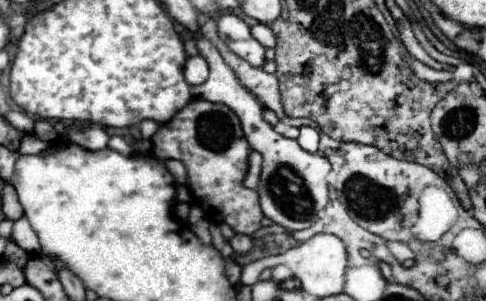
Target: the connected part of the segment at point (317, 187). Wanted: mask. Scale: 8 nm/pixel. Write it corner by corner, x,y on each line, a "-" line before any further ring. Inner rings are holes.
199,37
197,47
199,47
201,55
205,55
211,73
209,73
209,79
203,85
193,87
191,93
201,99
225,103
231,111
235,111
235,115
241,121
249,147
263,155
263,167
261,167
261,179
259,179
257,191
259,191
261,209
263,209
265,217
269,217
273,223
277,223
285,229
291,229
291,231
313,225
317,213
327,205
327,199
329,199
329,185
327,185
327,175
331,171
329,159
301,149
301,145
295,139
287,139
287,137
279,135
263,119
263,115
261,115
263,105
257,101
257,97
253,93
249,93
249,89
245,89
239,83
239,79
233,75
233,71
229,71
229,67
223,63
221,55
217,55
215,47
207,39
201,39
201,37

